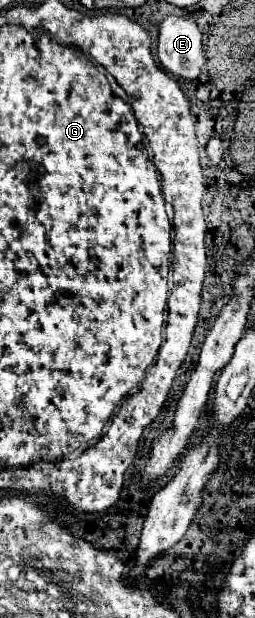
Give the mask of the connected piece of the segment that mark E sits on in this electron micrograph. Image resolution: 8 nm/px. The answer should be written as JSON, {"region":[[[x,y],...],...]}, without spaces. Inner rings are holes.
{"region":[[[165,17],[159,25],[157,57],[177,77],[197,79],[205,65],[205,37],[189,17]]]}

